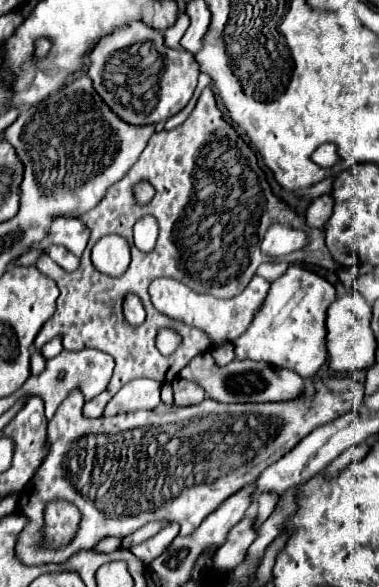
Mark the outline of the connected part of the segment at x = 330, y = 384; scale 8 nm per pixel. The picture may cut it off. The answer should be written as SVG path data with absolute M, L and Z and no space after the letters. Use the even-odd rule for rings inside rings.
M331 375L317 379L313 383L311 395L305 393L299 395L299 399L287 399L281 403L225 405L213 399L205 399L191 407L161 403L151 411L121 413L111 419L85 419L81 413L83 395L75 391L59 405L53 419L49 421L47 435L51 449L45 457L45 463L37 469L33 479L20 494L19 511L29 517L29 525L21 531L19 543L16 543L17 558L29 566L63 563L73 553L91 549L103 537L127 537L149 521L175 521L181 525L181 535L189 537L201 525L201 521L213 513L229 495L253 483L265 467L279 461L313 429L345 415L351 409L351 403L355 403L353 409L361 409L363 405L363 387L351 375ZM53 499L69 499L69 503L81 511L81 527L77 529L73 543L67 543L57 551L41 551L41 547L37 547L37 539L41 539L41 515L45 515L45 503L51 503Z

